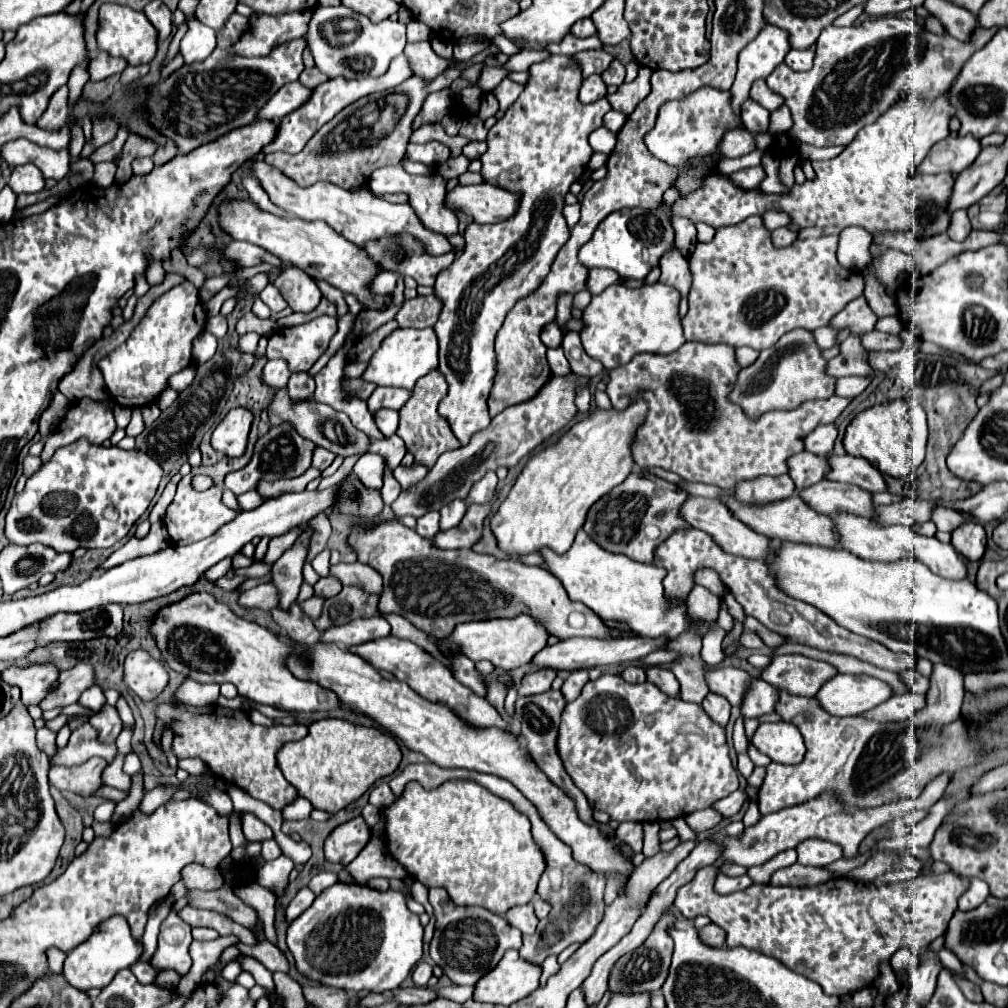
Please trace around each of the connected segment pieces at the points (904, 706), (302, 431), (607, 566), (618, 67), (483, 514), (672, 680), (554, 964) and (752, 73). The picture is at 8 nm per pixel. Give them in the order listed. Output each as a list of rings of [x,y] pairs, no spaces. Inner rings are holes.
[[[902,693],[902,695],[892,695],[886,703],[882,703],[880,707],[874,707],[872,711],[864,713],[864,717],[868,719],[876,719],[876,721],[906,721],[908,717],[912,717],[916,711],[920,711],[926,703],[926,695],[918,695],[918,693]]]
[[[276,389],[270,405],[268,405],[268,413],[270,413],[270,423],[272,425],[280,425],[280,423],[290,423],[298,435],[302,435],[304,439],[310,439],[312,443],[316,443],[318,447],[324,447],[336,455],[356,455],[356,453],[366,453],[368,449],[368,435],[358,431],[356,427],[352,427],[348,415],[334,411],[332,407],[326,407],[322,403],[316,403],[314,399],[310,401],[298,401],[292,399],[288,395],[288,389]]]
[[[582,529],[576,533],[574,545],[564,555],[556,555],[552,549],[546,547],[538,553],[544,557],[548,571],[556,575],[556,579],[560,579],[568,597],[572,601],[584,603],[598,617],[622,621],[630,625],[636,635],[644,637],[678,637],[690,627],[686,617],[686,605],[672,607],[672,603],[668,603],[668,599],[664,597],[662,579],[666,571],[662,567],[644,565],[626,555],[610,553],[598,543],[594,543]]]
[[[614,59],[612,67],[608,67],[608,71],[602,73],[602,79],[604,79],[606,85],[616,85],[618,87],[618,85],[624,83],[624,75],[626,75],[626,67],[618,59]]]
[[[498,491],[490,503],[468,505],[468,511],[458,527],[454,527],[452,531],[440,531],[434,537],[436,547],[440,547],[440,549],[470,549],[472,545],[476,545],[482,537],[484,519],[490,515],[496,499],[498,499]]]
[[[650,667],[646,669],[648,681],[652,681],[656,687],[660,687],[660,691],[664,691],[668,697],[678,697],[680,687],[678,687],[678,679],[674,677],[674,673],[670,669],[664,667]]]
[[[550,955],[550,957],[546,957],[546,961],[544,961],[542,965],[544,965],[544,979],[542,979],[542,985],[546,985],[548,977],[556,975],[558,969],[560,969],[560,965],[558,965],[558,957],[556,957],[556,955]]]
[[[768,25],[760,31],[758,39],[748,43],[738,59],[738,75],[732,85],[732,95],[736,95],[736,113],[740,113],[740,105],[748,99],[750,85],[756,79],[766,77],[776,65],[780,65],[786,53],[792,49],[788,43],[788,31]]]

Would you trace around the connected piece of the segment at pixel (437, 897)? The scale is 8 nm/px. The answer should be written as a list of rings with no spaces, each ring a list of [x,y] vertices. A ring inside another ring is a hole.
[[[430,889],[430,905],[436,913],[436,931],[430,943],[430,957],[456,985],[474,987],[488,971],[496,967],[504,951],[518,949],[522,945],[522,933],[502,915],[490,913],[482,907],[454,905],[446,889]]]

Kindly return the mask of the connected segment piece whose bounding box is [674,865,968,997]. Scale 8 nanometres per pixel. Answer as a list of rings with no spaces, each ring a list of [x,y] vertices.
[[[714,865],[702,867],[696,877],[678,889],[674,905],[684,917],[708,915],[716,925],[726,931],[726,947],[748,947],[764,955],[776,957],[788,969],[816,981],[828,995],[848,995],[864,983],[874,983],[878,977],[878,963],[890,959],[900,947],[910,947],[914,953],[922,951],[936,937],[940,937],[950,917],[958,907],[958,899],[968,889],[968,881],[952,871],[942,875],[920,875],[896,885],[860,883],[848,877],[834,877],[816,887],[774,887],[752,885],[744,891],[718,895],[714,891],[718,869]]]

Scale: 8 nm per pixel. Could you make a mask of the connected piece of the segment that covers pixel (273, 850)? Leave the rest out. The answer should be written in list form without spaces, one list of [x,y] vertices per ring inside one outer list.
[[[275,839],[266,840],[262,843],[261,855],[265,861],[274,860],[282,854]]]

